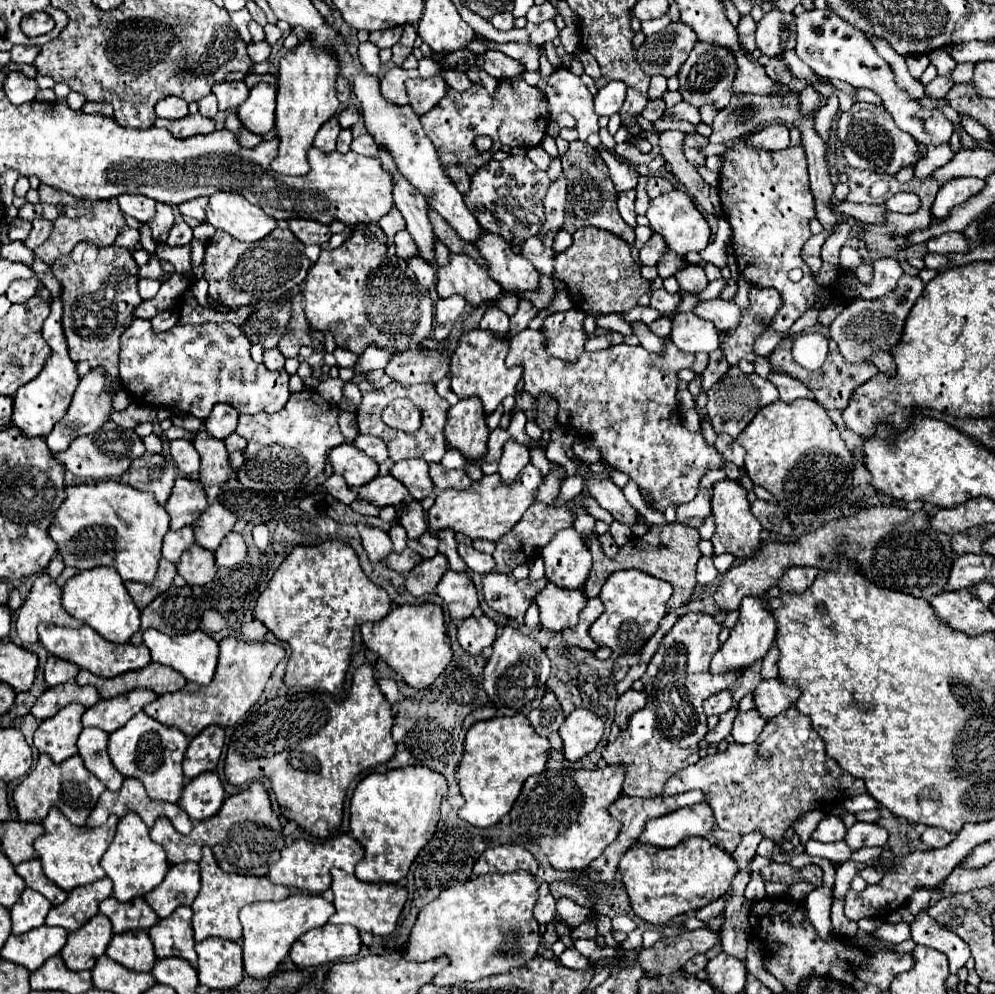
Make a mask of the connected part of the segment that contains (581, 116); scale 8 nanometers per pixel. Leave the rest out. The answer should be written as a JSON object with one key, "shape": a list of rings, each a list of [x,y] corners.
{"shape":[[[561,68],[555,70],[547,78],[547,102],[549,102],[549,114],[551,118],[567,112],[577,120],[577,132],[579,140],[587,140],[589,134],[599,132],[597,114],[591,106],[593,98],[587,86],[581,82],[579,76],[571,74],[569,70]]]}

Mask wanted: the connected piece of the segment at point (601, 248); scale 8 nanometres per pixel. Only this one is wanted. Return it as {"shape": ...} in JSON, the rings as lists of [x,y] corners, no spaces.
{"shape":[[[583,226],[573,232],[573,244],[555,258],[555,278],[567,284],[573,306],[591,316],[629,312],[651,286],[651,282],[639,274],[629,244],[595,226]]]}

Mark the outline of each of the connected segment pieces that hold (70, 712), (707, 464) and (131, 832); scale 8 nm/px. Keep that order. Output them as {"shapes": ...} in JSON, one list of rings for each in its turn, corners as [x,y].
{"shapes":[[[[79,704],[65,706],[49,720],[43,720],[35,730],[35,748],[41,754],[49,754],[55,764],[65,762],[77,754],[77,736],[81,734],[81,716],[85,708]]],[[[523,330],[517,336],[509,338],[509,352],[507,352],[507,368],[521,366],[523,368],[523,392],[531,394],[533,398],[539,398],[541,394],[557,400],[557,424],[563,428],[573,428],[581,434],[585,434],[593,446],[599,450],[601,458],[615,466],[617,470],[631,476],[633,482],[641,488],[643,494],[649,494],[653,498],[653,506],[659,510],[665,510],[669,504],[683,504],[695,498],[699,478],[711,470],[711,468],[723,468],[723,456],[705,444],[699,434],[689,432],[679,414],[677,414],[677,384],[679,384],[679,370],[691,368],[697,374],[705,370],[709,356],[703,352],[687,354],[681,352],[671,340],[671,336],[665,336],[665,348],[663,352],[655,354],[645,350],[643,346],[629,346],[629,344],[617,344],[609,346],[599,352],[583,352],[579,360],[567,362],[553,358],[543,348],[543,334],[539,330]]],[[[129,812],[119,820],[117,834],[109,850],[101,858],[101,868],[113,880],[113,896],[119,902],[129,902],[131,898],[145,896],[147,892],[157,888],[169,870],[169,862],[165,850],[149,838],[149,830],[143,820],[137,814]]]]}

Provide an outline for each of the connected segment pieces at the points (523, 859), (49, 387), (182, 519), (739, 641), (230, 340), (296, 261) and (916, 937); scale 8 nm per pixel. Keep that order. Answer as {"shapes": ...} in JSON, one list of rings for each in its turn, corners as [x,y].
{"shapes":[[[[503,844],[485,850],[479,860],[473,866],[475,874],[487,874],[487,872],[515,872],[515,870],[527,870],[531,874],[537,874],[537,860],[533,854],[519,846],[519,844]]],[[[53,300],[51,302],[51,314],[43,324],[43,338],[47,340],[47,344],[51,346],[53,354],[47,360],[45,368],[39,372],[37,378],[33,378],[33,382],[21,386],[13,398],[13,414],[11,414],[11,426],[19,428],[23,432],[23,436],[27,438],[35,438],[35,436],[47,436],[53,426],[65,416],[69,402],[73,398],[73,392],[79,384],[79,376],[75,370],[75,364],[71,362],[69,354],[67,354],[67,342],[63,336],[63,328],[61,328],[61,302]]],[[[179,478],[173,486],[171,498],[165,504],[165,510],[171,516],[171,530],[191,526],[205,508],[207,508],[205,490],[189,478]]],[[[759,596],[743,598],[743,602],[739,606],[739,620],[737,620],[735,628],[731,630],[731,636],[727,638],[727,642],[713,656],[711,672],[721,674],[721,672],[727,672],[727,670],[733,670],[733,668],[751,666],[755,660],[763,658],[767,654],[767,650],[773,646],[775,632],[777,632],[777,622],[773,618],[773,612],[767,606],[767,600],[759,598]]],[[[133,318],[131,326],[123,332],[121,338],[121,354],[119,354],[119,368],[121,368],[121,384],[137,400],[143,400],[155,408],[169,408],[177,412],[187,412],[197,418],[207,418],[211,408],[217,402],[231,404],[239,414],[257,414],[257,412],[277,412],[289,400],[289,374],[285,370],[271,372],[263,364],[255,364],[249,354],[249,340],[241,330],[231,324],[177,324],[175,328],[155,334],[149,320]]],[[[275,228],[259,242],[239,242],[227,232],[217,230],[205,246],[203,278],[209,282],[209,296],[213,300],[219,300],[229,308],[239,308],[289,294],[303,284],[311,264],[313,262],[303,256],[301,242],[289,230]]],[[[927,908],[919,910],[919,914],[911,922],[911,940],[915,944],[923,944],[947,954],[951,974],[957,974],[971,958],[967,942],[963,942],[957,934],[947,930],[947,926],[939,926],[939,922],[935,922],[927,914]]]]}

